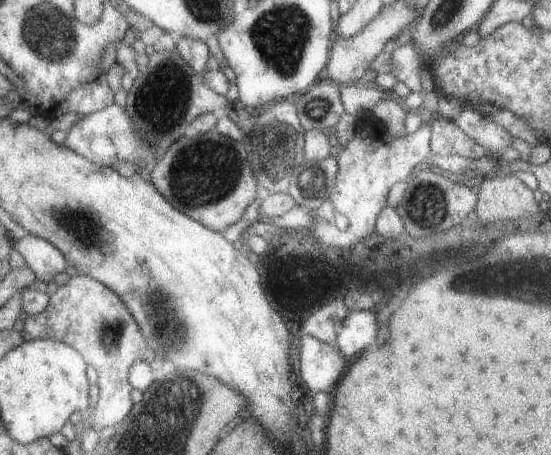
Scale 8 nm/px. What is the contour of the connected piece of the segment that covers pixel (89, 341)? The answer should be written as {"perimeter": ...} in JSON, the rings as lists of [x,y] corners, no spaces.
{"perimeter":[[[79,274],[58,287],[41,314],[24,318],[23,323],[21,332],[25,341],[42,338],[60,340],[81,353],[85,362],[96,369],[99,392],[91,418],[93,430],[99,432],[109,426],[117,428],[129,416],[134,407],[129,370],[139,358],[155,356],[147,346],[147,338],[133,310],[129,310],[115,290],[91,276]]]}

